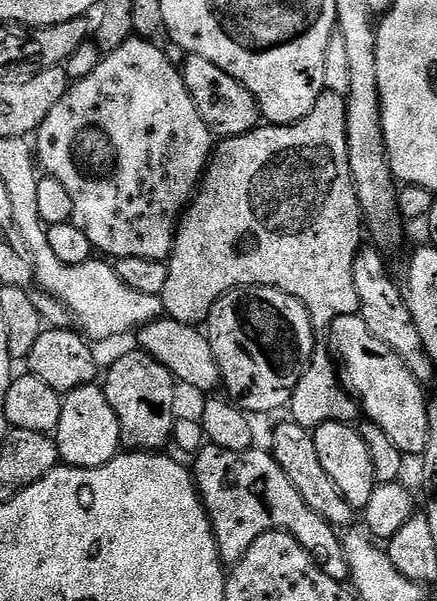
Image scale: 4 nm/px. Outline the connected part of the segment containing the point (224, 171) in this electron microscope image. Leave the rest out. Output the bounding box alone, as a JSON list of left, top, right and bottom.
[162,91,366,330]

